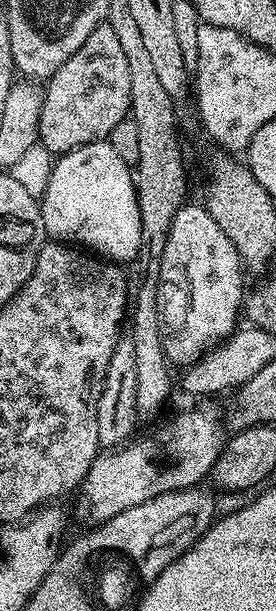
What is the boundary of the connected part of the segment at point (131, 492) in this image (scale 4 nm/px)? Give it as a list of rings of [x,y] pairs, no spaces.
[[[214,402],[204,403],[207,403],[204,407],[195,407],[192,411],[173,416],[160,429],[159,451],[155,451],[153,440],[136,438],[118,449],[96,455],[77,491],[80,517],[88,519],[88,524],[98,525],[166,491],[200,486],[210,476],[225,442],[221,411],[219,415],[218,409],[211,404]]]

